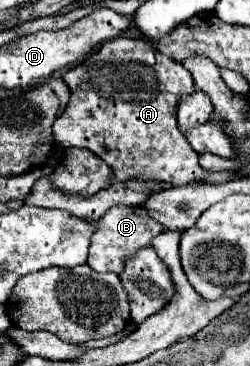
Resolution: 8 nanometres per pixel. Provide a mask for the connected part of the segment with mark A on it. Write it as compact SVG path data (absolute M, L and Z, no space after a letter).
M116 37L102 43L100 51L64 73L70 89L70 103L54 123L54 139L62 147L82 147L92 151L112 169L112 183L130 179L152 179L170 185L194 181L224 183L234 181L234 173L208 173L198 163L198 153L190 147L176 123L176 109L182 95L194 93L190 73L164 55L158 55L146 41Z

